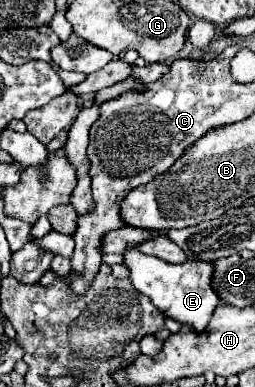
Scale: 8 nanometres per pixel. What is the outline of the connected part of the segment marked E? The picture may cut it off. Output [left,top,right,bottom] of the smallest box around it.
[123,247,219,331]

